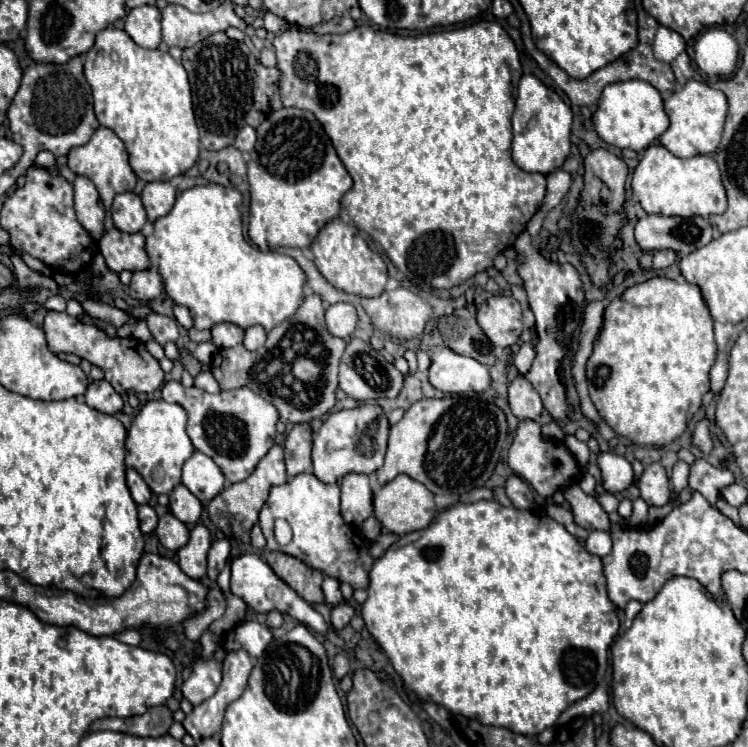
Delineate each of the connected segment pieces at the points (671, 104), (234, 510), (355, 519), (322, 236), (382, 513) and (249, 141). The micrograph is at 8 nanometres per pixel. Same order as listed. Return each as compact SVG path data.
M688 80L680 90L672 92L670 98L664 100L664 110L670 118L668 130L658 138L664 148L668 148L674 156L692 158L696 154L712 154L720 144L724 120L726 120L726 96L724 92L710 88L704 82Z
M274 444L246 480L234 482L232 486L224 488L220 494L216 494L210 500L208 516L210 516L212 524L218 526L226 534L226 538L230 536L232 540L238 540L242 544L246 544L246 540L250 542L250 528L258 522L258 512L268 498L268 490L276 484L284 484L286 480L288 480L288 474L286 474L286 466L284 466L284 454L282 454L282 448L278 444Z
M346 474L340 480L342 518L350 526L360 526L372 516L372 488L366 474Z
M340 218L330 220L314 238L310 250L314 254L316 268L334 288L344 290L348 294L366 296L366 298L374 298L384 292L384 286L388 280L386 262L380 258L380 254L370 250L370 246L366 244L366 240L362 238L356 226L346 224Z
M406 474L396 476L396 480L380 486L378 492L374 492L374 516L378 518L382 526L382 534L406 534L414 530L424 530L436 514L434 498L432 494L416 480L412 480Z
M244 126L244 128L238 132L238 136L236 136L236 140L234 140L234 146L236 146L238 150L242 150L242 152L252 152L254 142L256 142L256 130L254 130L252 126Z

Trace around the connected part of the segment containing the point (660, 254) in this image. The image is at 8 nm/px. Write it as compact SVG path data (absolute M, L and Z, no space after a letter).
M656 250L654 252L654 268L656 270L668 268L674 262L676 262L676 252L672 252L672 250Z

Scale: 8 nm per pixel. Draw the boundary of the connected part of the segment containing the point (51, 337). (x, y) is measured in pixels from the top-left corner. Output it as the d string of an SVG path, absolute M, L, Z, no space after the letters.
M48 312L44 318L44 334L48 340L48 348L54 354L76 354L88 360L90 364L102 368L104 379L108 380L120 394L150 394L164 382L164 372L158 360L146 350L144 342L136 338L108 338L100 328L86 326L78 318L68 316L66 312Z

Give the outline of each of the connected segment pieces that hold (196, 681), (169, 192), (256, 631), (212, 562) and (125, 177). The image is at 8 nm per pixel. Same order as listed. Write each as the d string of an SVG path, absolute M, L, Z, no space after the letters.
M212 658L208 662L196 660L194 672L182 684L182 694L192 706L196 706L216 692L216 688L220 686L220 680L222 680L222 664L220 662L216 662Z
M148 182L140 194L142 204L148 212L148 220L154 222L160 216L166 216L176 200L176 190L168 182Z
M244 622L234 628L228 636L228 644L232 650L246 650L250 656L262 656L264 648L270 644L272 634L266 626L258 622Z
M216 540L208 552L208 578L210 580L218 578L222 568L228 564L228 558L230 558L230 542L228 540Z
M100 126L100 128L92 134L90 142L86 142L86 144L76 146L76 148L70 150L70 154L68 154L68 168L70 168L74 174L88 176L88 178L96 184L96 188L98 188L98 192L100 192L100 200L104 202L104 208L106 210L104 228L105 230L112 229L114 224L110 210L114 196L120 194L120 192L132 192L132 190L136 188L136 182L138 182L134 170L132 170L130 164L128 164L128 152L126 152L122 140L120 140L110 128L102 128L102 126Z

